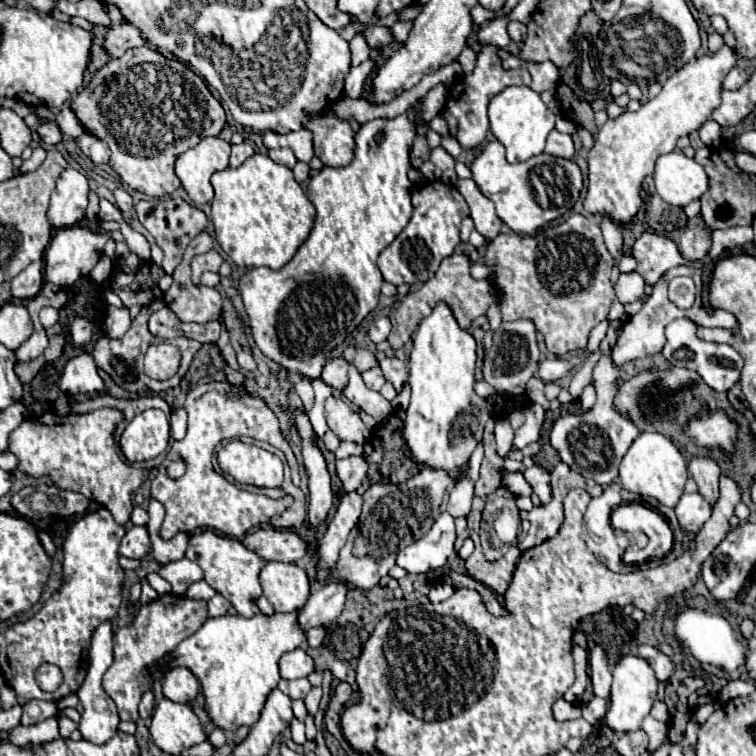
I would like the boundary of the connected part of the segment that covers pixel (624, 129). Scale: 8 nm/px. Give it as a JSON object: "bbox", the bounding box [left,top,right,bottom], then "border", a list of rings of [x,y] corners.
{"bbox":[584,45,738,223],"border":[[[724,45],[714,55],[698,57],[678,69],[662,87],[662,91],[646,101],[638,111],[624,111],[616,119],[608,119],[596,135],[594,147],[588,151],[588,195],[584,209],[594,215],[606,215],[614,223],[628,223],[644,205],[640,197],[642,181],[654,175],[656,157],[676,149],[678,137],[696,133],[710,113],[720,105],[722,81],[736,65],[738,55]]]}

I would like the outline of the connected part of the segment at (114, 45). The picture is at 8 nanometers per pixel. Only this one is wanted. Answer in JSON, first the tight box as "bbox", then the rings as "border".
{"bbox":[104,5,146,57],"border":[[[106,5],[106,13],[114,21],[114,29],[108,31],[108,37],[104,41],[104,49],[110,53],[110,57],[122,57],[128,49],[136,49],[146,45],[146,39],[142,39],[142,33],[134,25],[124,25],[122,15],[116,11],[116,7]]]}

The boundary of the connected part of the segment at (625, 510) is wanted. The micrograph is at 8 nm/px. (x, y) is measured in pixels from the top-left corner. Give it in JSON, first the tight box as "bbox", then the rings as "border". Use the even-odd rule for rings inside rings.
{"bbox":[612,503,674,565],"border":[[[626,503],[616,507],[612,513],[612,527],[628,535],[644,533],[648,537],[646,547],[638,547],[634,541],[628,545],[626,553],[622,555],[624,563],[636,565],[648,559],[662,559],[672,549],[674,535],[670,525],[658,511],[642,503]]]}

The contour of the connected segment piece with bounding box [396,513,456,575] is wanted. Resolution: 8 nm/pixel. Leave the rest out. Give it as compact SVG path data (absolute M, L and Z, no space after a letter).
M442 513L440 519L432 525L432 529L412 545L404 547L398 557L396 565L406 569L410 575L424 575L438 567L442 567L448 557L456 553L456 528L450 513Z

